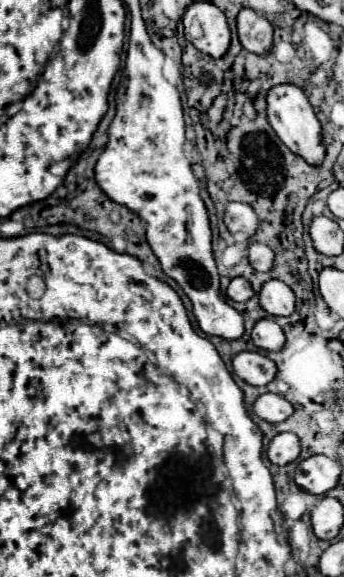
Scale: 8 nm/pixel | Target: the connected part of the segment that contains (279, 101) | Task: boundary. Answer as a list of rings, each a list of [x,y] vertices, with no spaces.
[[[279,84],[269,90],[267,94],[267,118],[271,128],[277,132],[281,142],[295,152],[297,156],[305,158],[311,166],[321,166],[325,158],[325,146],[323,146],[323,134],[321,134],[321,122],[313,112],[313,106],[309,104],[305,92],[293,84]]]

